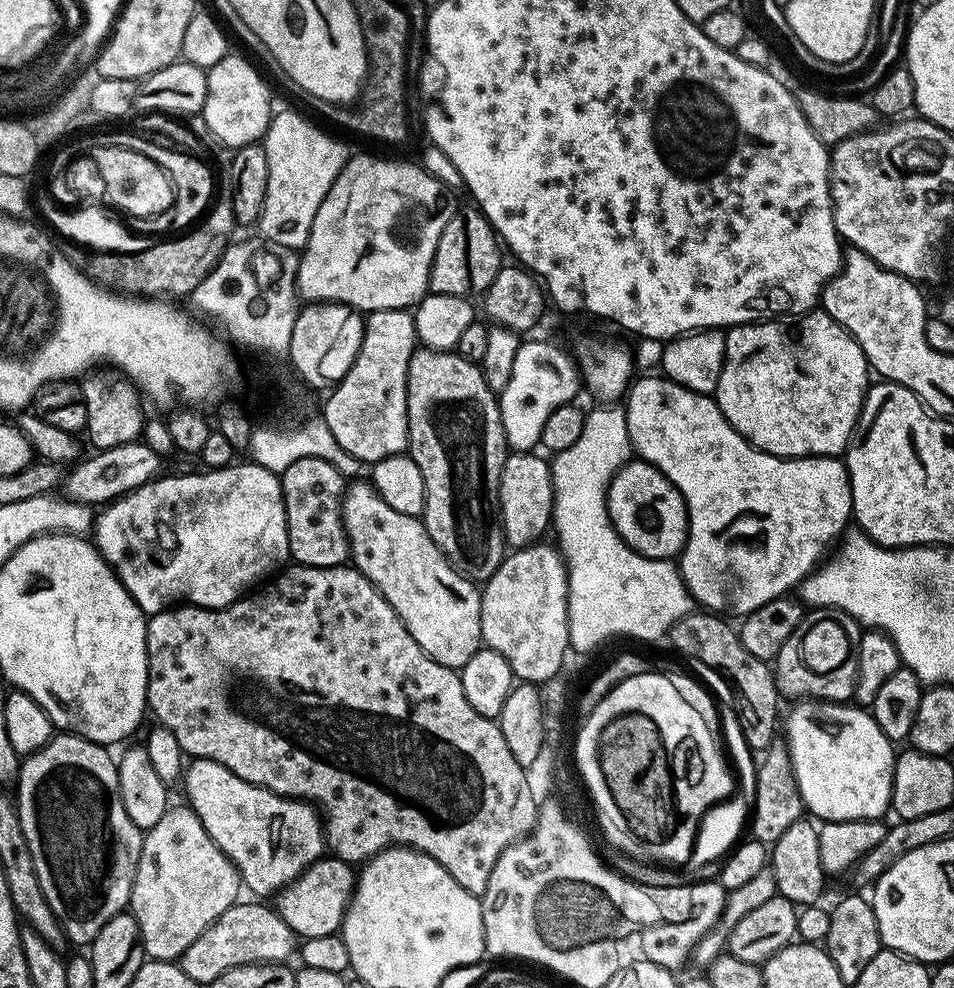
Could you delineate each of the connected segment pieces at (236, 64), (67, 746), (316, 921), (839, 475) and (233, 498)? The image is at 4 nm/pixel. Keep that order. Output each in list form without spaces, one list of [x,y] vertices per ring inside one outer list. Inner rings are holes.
[[[229,54],[222,58],[214,67],[207,69],[208,89],[206,90],[206,102],[202,119],[204,124],[224,144],[229,144],[232,150],[244,148],[247,144],[254,144],[264,139],[264,133],[268,130],[268,123],[274,115],[272,108],[272,96],[268,93],[268,84],[260,77],[260,72],[248,60],[240,56]]]
[[[56,734],[49,740],[46,746],[42,746],[38,751],[30,756],[23,757],[20,765],[20,779],[18,787],[14,792],[14,803],[16,813],[20,816],[22,834],[26,834],[26,846],[30,846],[30,858],[34,858],[34,870],[38,874],[38,886],[42,886],[42,894],[46,894],[46,902],[50,902],[50,910],[58,918],[58,922],[64,928],[65,937],[76,944],[91,945],[92,939],[114,918],[118,913],[125,911],[129,907],[132,898],[132,887],[134,878],[138,870],[138,862],[142,854],[144,845],[144,832],[134,822],[130,822],[130,814],[126,814],[126,806],[120,797],[120,783],[116,773],[118,764],[111,756],[109,749],[103,744],[96,744],[93,740],[87,740],[84,736],[75,734]]]
[[[321,858],[313,862],[293,884],[280,889],[275,897],[275,911],[300,938],[318,938],[322,934],[339,933],[344,923],[344,912],[352,901],[357,873],[349,861],[339,858]]]
[[[663,375],[644,376],[640,381],[629,387],[626,393],[626,422],[630,430],[630,442],[635,455],[639,459],[652,464],[656,469],[679,490],[688,508],[688,541],[684,544],[684,550],[678,557],[680,573],[684,575],[684,585],[691,593],[693,601],[703,606],[707,611],[717,614],[727,614],[729,617],[743,618],[758,610],[758,606],[766,606],[766,602],[776,600],[780,596],[791,593],[797,586],[803,584],[804,579],[812,575],[814,569],[825,559],[829,551],[828,543],[839,541],[845,535],[852,514],[852,487],[848,481],[848,469],[843,459],[834,456],[798,456],[789,458],[787,456],[775,456],[756,448],[722,414],[722,410],[716,405],[711,395],[702,392],[692,392],[689,388],[674,383]]]
[[[233,462],[224,468],[201,470],[192,472],[189,476],[161,475],[134,492],[127,492],[125,496],[119,496],[112,503],[103,505],[99,509],[94,520],[94,543],[104,561],[110,565],[116,577],[124,584],[124,588],[134,598],[134,602],[145,614],[155,614],[173,606],[188,605],[193,608],[228,608],[236,603],[253,587],[255,580],[263,576],[271,577],[281,567],[283,560],[289,559],[288,555],[288,523],[286,522],[286,510],[284,509],[284,491],[280,485],[280,476],[264,469],[262,465],[253,462],[239,464]]]

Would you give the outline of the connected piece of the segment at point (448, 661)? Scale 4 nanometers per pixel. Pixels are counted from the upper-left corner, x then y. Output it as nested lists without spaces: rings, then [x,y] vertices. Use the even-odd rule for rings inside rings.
[[[360,478],[355,482],[349,483],[346,488],[344,497],[344,528],[348,532],[348,547],[350,549],[351,563],[365,576],[379,592],[384,595],[386,602],[390,602],[390,606],[396,613],[400,615],[400,621],[406,626],[406,630],[414,638],[414,642],[418,642],[418,646],[422,646],[422,650],[431,660],[438,662],[442,666],[453,670],[459,670],[466,666],[466,662],[470,662],[470,658],[474,658],[474,654],[481,648],[482,641],[480,638],[480,593],[481,589],[477,587],[473,581],[461,574],[454,565],[447,560],[442,554],[442,550],[438,550],[438,546],[434,542],[434,538],[430,538],[430,534],[426,530],[423,519],[411,516],[410,514],[398,514],[398,510],[394,510],[388,503],[384,502],[375,488],[367,479]]]

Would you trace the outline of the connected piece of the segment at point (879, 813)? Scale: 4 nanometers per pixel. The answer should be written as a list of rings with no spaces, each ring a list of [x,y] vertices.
[[[800,698],[788,712],[788,721],[783,721],[782,732],[788,735],[786,747],[792,759],[796,785],[804,807],[817,821],[829,820],[879,820],[889,811],[892,802],[894,766],[898,755],[893,741],[882,734],[871,711],[852,702]]]

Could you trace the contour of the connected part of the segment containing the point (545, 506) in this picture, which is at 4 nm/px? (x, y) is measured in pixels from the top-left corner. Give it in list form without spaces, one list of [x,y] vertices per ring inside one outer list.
[[[535,451],[512,452],[504,463],[500,479],[500,513],[504,522],[504,539],[513,549],[527,548],[529,544],[537,543],[544,531],[549,531],[553,523],[552,515],[552,469],[549,461],[543,455],[536,456]]]

